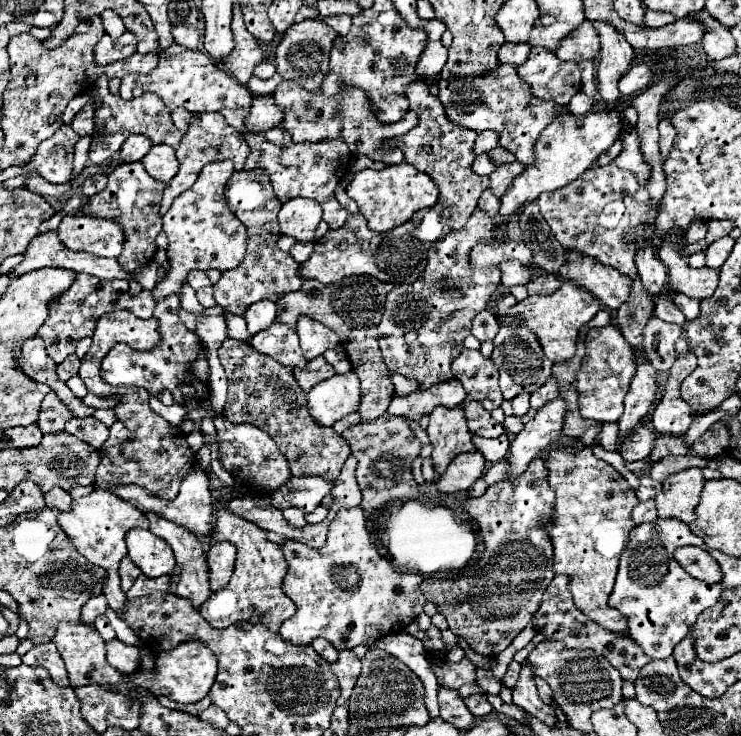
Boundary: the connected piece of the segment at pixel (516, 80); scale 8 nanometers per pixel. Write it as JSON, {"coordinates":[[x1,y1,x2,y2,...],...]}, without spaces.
{"coordinates":[[497,65,489,73,455,77,453,81,439,79,437,97,443,103,449,121,473,131,495,131,499,135,499,145,509,149,525,167,535,159,535,141,539,133,553,121,555,109,555,101,539,101,531,97,531,91,527,89,527,83,517,75,515,65]]}

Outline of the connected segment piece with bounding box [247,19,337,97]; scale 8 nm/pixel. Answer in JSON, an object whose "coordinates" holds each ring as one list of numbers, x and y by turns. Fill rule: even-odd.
{"coordinates":[[309,19,297,25,291,25,291,29,287,29,287,33,281,37,281,43,277,47,275,57,279,59,279,67,277,73,271,79,257,79,255,75,251,77,251,81,247,83,247,89,253,93,253,97,263,95,263,93,273,93,275,87,283,81,283,79,293,79,299,81,299,85,303,85,307,91,319,95,319,85,323,83,323,77,327,75,327,57,331,51,331,45,335,41,337,33,323,21,317,19]]}

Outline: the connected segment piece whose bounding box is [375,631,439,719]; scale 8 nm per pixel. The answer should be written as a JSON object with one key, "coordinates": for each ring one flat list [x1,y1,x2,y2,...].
{"coordinates":[[397,631,397,633,385,635,375,645,379,645,379,649,395,655,397,659,401,659,407,667,411,667,419,675,419,679,423,681,423,687,425,687,425,707,429,709,431,719,437,719,439,717,439,703,437,703,439,687,437,687,435,675,431,675,431,669,427,667,427,655,425,655,423,643,405,631]]}

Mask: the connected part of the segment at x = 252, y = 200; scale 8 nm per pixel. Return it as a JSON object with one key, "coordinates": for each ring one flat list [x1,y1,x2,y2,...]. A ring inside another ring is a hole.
{"coordinates":[[263,169,235,171,225,187,225,199,235,217,247,227,247,253,241,265,225,271,219,283,213,285,213,289,217,305,221,305,227,313,243,315,247,307,257,301,279,301,283,293,299,289,299,285,303,285,303,279,297,275,299,263,277,247,277,239,281,237,277,225,281,201,275,197,267,173]]}

